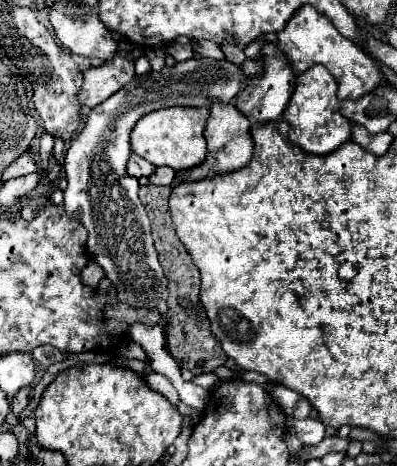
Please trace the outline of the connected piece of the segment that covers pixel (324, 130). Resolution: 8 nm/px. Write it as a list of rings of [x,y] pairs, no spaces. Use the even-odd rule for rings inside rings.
[[[313,65],[305,73],[297,75],[295,91],[283,113],[283,119],[291,125],[289,131],[291,143],[297,143],[297,147],[313,155],[325,155],[351,139],[351,123],[341,115],[339,99],[335,93],[337,93],[337,81],[321,65]]]

